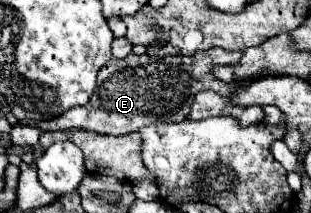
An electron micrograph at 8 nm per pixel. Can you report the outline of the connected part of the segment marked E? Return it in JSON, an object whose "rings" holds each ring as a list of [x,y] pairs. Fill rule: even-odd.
{"rings":[[[222,48],[202,50],[194,56],[164,56],[152,58],[148,54],[128,54],[122,60],[112,58],[100,72],[96,90],[86,106],[76,106],[66,114],[48,122],[20,122],[40,130],[92,130],[100,134],[130,134],[142,126],[158,122],[182,122],[190,114],[192,100],[200,90],[214,90],[222,96],[230,96],[230,86],[248,86],[248,82],[218,82],[210,74],[214,66],[228,66],[238,62],[238,52]]]}

